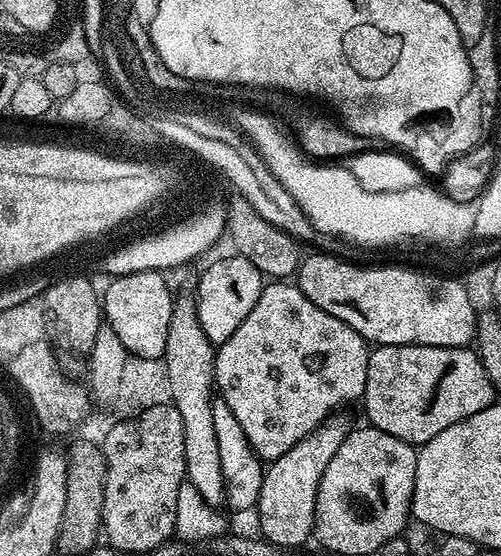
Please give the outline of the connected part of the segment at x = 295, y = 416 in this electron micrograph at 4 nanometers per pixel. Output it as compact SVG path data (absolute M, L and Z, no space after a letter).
M267 282L257 306L215 354L214 387L233 410L260 460L272 462L342 404L358 401L367 381L368 341L341 318L313 306L294 283Z

